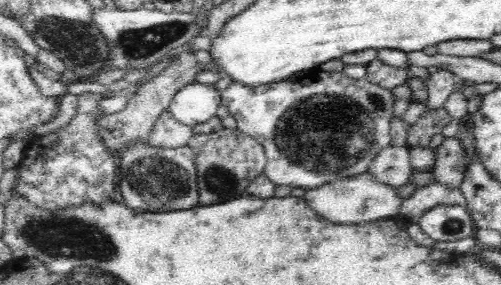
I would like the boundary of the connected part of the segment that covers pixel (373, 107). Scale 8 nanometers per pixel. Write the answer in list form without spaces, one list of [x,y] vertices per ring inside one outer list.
[[[315,70],[298,76],[293,81],[278,81],[258,88],[228,83],[221,89],[221,105],[237,121],[237,128],[246,136],[253,137],[264,148],[267,164],[263,174],[278,187],[303,187],[306,190],[338,178],[366,173],[376,154],[390,145],[390,120],[394,103],[398,99],[391,89],[372,83],[365,77],[350,78],[343,71]]]

